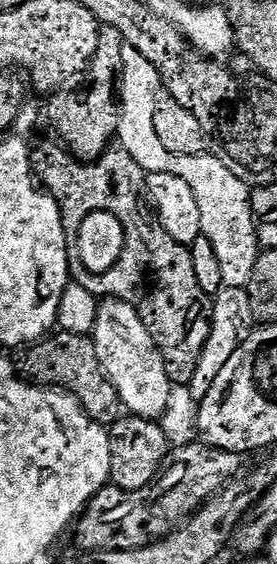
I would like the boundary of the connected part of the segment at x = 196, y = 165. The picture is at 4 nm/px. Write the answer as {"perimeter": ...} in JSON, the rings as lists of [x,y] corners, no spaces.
{"perimeter":[[[125,47],[123,70],[119,81],[121,117],[116,139],[120,147],[131,154],[145,174],[175,174],[175,178],[183,178],[183,182],[191,186],[195,202],[199,202],[201,234],[209,239],[211,246],[215,246],[215,255],[219,258],[225,287],[248,289],[251,270],[255,270],[255,262],[259,255],[257,225],[249,201],[250,185],[235,178],[235,174],[231,174],[231,170],[227,170],[227,166],[223,166],[223,162],[217,156],[180,156],[171,154],[171,150],[163,146],[159,134],[155,134],[155,102],[162,92],[161,79],[155,66],[151,66],[151,62],[147,62],[147,58],[139,54],[139,50]]]}

